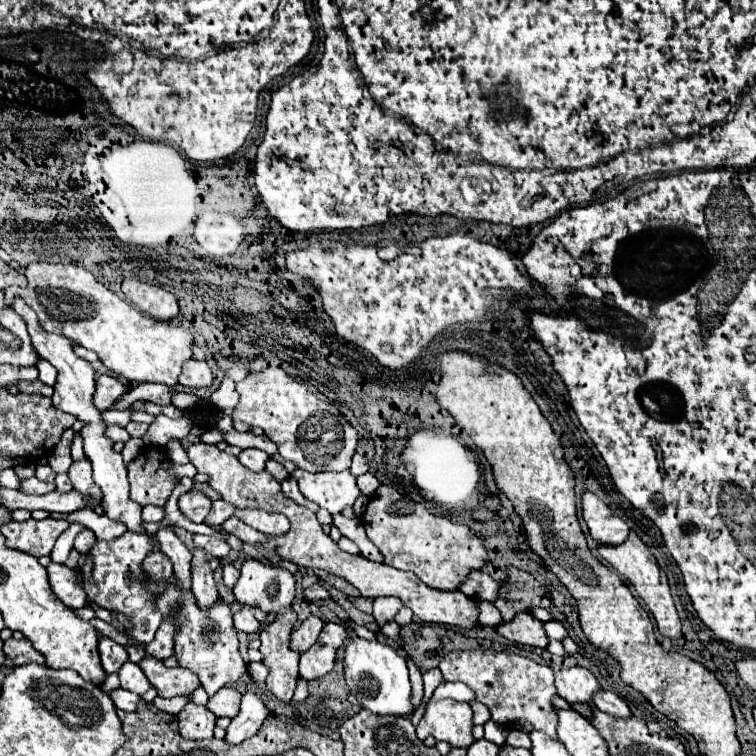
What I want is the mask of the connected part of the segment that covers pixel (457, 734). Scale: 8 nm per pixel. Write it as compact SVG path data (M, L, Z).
M429 700L425 702L425 714L417 724L417 738L425 740L433 736L435 740L449 742L455 748L469 748L473 738L473 710L469 702L457 702L457 700Z

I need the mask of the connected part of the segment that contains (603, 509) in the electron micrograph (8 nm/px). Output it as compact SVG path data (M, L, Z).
M593 492L583 494L583 518L591 536L599 544L621 544L629 536L629 526L625 520L613 514L611 508Z

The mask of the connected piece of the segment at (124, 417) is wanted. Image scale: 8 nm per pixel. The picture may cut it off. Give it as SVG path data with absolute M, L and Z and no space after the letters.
M131 408L127 410L113 410L113 412L105 412L103 414L103 420L107 424L117 424L117 426L127 426L131 422Z

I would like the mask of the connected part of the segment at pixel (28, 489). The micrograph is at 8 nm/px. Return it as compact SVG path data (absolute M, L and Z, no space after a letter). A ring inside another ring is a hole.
M29 478L21 480L21 490L25 494L47 494L55 490L55 482L41 482L39 478Z

